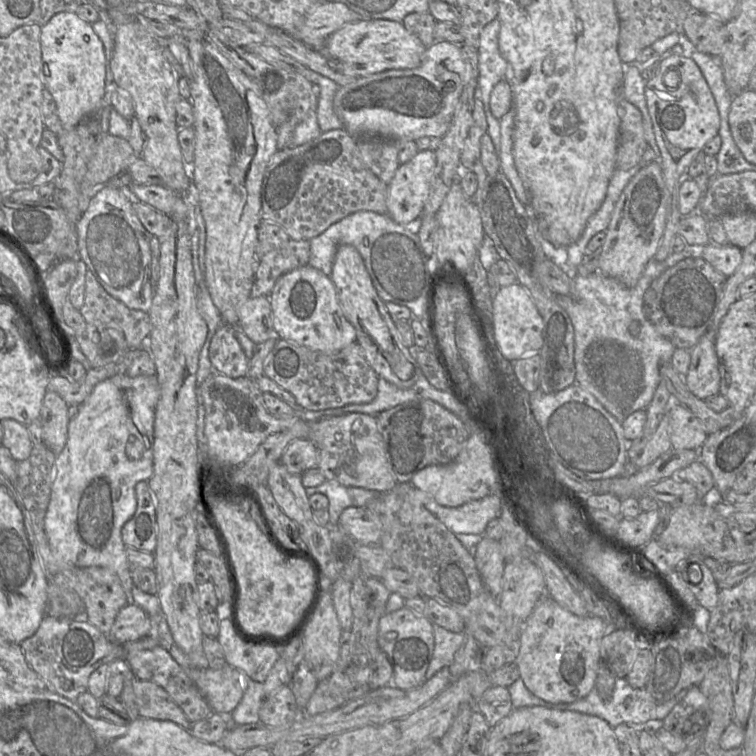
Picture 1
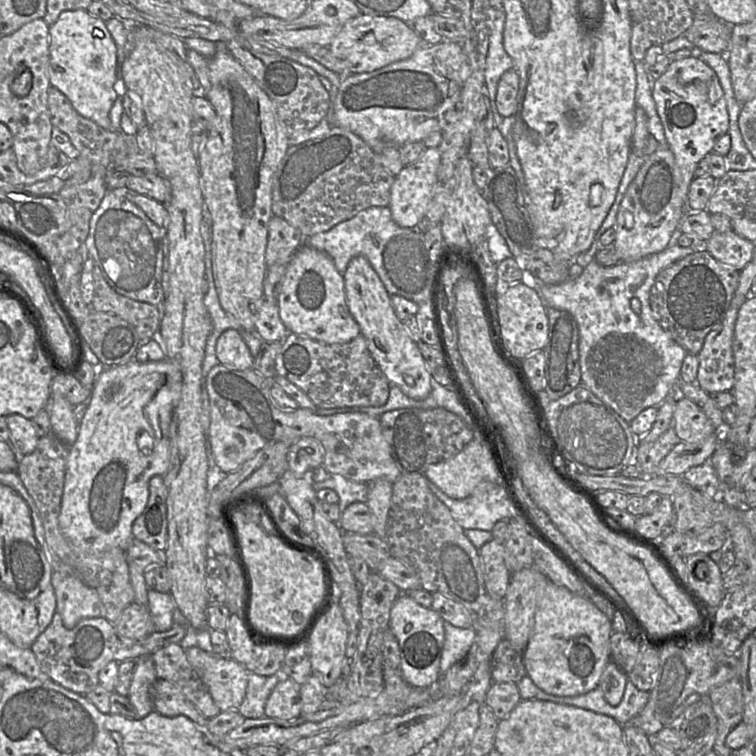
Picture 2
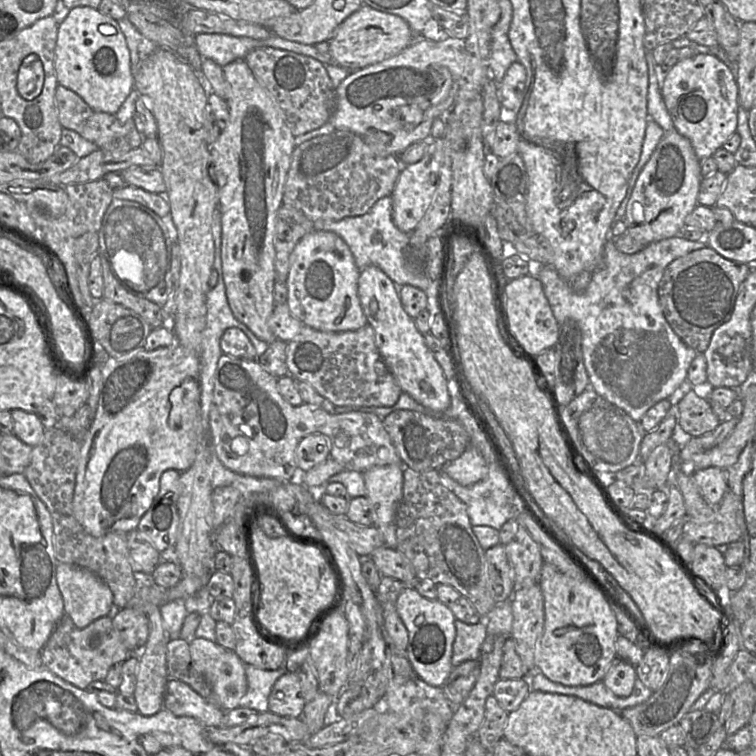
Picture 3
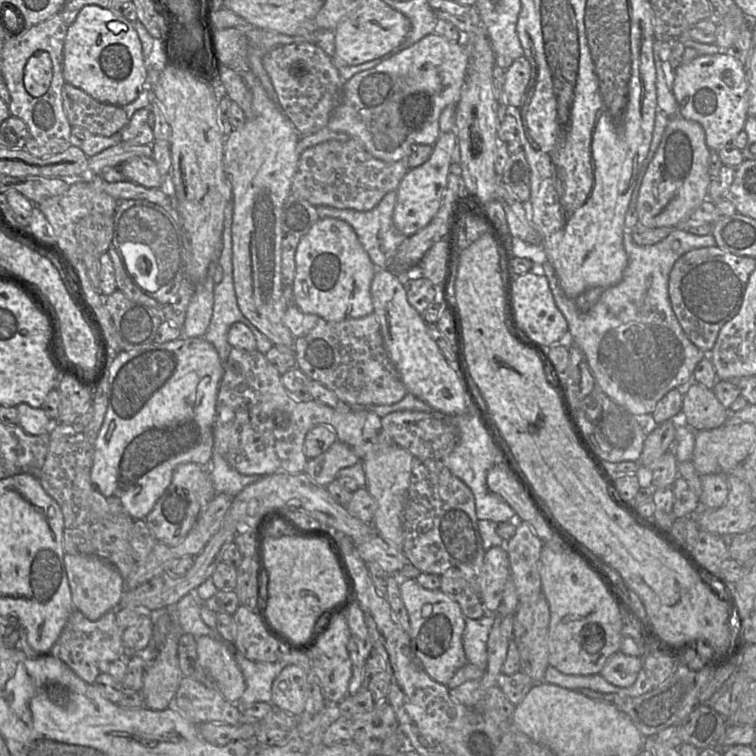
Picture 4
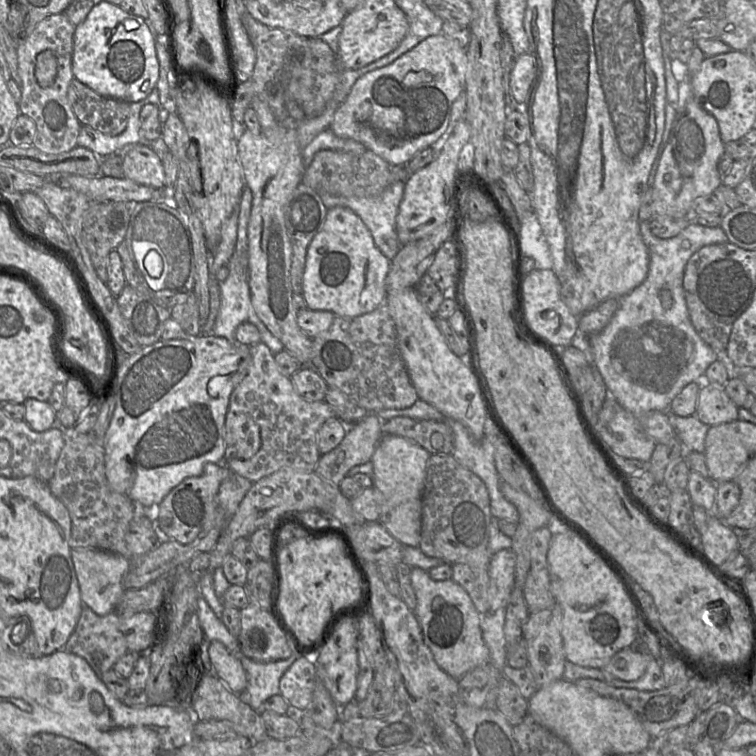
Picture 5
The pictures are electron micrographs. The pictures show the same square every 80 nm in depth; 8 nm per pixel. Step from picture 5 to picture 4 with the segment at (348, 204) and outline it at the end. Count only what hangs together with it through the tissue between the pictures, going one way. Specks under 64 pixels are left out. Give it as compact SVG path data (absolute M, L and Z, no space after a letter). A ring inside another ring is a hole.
M396 190L388 192L380 202L369 211L357 211L353 209L338 209L330 206L318 206L320 219L333 217L343 220L351 225L372 263L377 269L389 269L393 267L394 258L399 247L406 240L406 236L398 231L393 222L393 212L396 204Z

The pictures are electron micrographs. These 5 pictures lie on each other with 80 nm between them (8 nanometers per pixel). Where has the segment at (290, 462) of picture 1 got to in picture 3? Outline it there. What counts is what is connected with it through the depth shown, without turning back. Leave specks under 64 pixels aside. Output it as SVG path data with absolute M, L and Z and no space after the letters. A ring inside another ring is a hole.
M320 433L305 436L295 450L296 465L300 472L306 472L329 457L330 439Z

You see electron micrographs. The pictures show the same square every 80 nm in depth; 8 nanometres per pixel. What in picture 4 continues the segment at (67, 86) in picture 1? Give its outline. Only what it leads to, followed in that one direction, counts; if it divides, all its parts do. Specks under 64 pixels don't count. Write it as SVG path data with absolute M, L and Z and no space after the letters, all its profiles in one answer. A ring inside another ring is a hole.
M86 5L68 26L63 46L63 78L95 100L116 106L134 101L146 85L142 45L127 19L108 8Z

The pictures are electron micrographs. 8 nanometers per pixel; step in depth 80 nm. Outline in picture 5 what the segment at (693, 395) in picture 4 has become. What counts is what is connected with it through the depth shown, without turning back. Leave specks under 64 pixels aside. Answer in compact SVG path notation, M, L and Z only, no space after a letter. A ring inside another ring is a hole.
M702 383L694 412L701 422L715 426L736 420L738 414L739 407L729 398L723 386Z

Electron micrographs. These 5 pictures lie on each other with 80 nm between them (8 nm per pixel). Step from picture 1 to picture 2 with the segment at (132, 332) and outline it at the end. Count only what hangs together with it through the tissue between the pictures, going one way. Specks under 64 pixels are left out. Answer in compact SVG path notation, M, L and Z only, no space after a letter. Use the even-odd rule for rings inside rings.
M94 266L94 293L89 306L90 312L113 314L130 323L136 330L142 344L157 333L162 308L136 301L118 294L104 280L100 269Z

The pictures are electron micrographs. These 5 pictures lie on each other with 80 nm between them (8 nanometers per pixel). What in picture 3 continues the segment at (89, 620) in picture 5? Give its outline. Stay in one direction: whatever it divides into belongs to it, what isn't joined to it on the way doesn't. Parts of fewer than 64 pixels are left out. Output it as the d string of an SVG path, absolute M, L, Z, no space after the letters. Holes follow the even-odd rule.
M64 614L39 651L44 667L80 689L87 689L94 681L104 680L113 664L124 662L131 654L115 630L111 615L100 617L89 625L78 628L71 618Z

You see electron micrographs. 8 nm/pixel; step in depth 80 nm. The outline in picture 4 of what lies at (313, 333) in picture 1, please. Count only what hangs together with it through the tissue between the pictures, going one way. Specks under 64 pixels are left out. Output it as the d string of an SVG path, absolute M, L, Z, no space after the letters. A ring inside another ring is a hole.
M333 217L319 219L299 242L292 284L295 306L329 322L362 318L373 313L371 283L376 272L350 224Z

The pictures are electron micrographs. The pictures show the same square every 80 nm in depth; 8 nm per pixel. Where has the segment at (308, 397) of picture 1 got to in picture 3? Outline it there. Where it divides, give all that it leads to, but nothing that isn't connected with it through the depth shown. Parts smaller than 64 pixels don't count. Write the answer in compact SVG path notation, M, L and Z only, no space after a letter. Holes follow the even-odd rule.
M366 324L362 328L346 332L323 332L304 326L301 332L286 346L288 374L295 380L309 383L321 396L335 406L393 406L402 390L382 360L375 345L374 329Z

